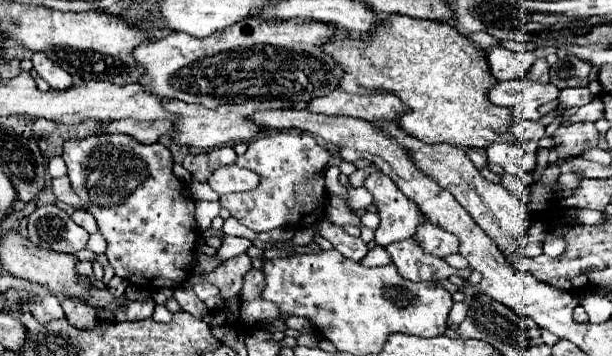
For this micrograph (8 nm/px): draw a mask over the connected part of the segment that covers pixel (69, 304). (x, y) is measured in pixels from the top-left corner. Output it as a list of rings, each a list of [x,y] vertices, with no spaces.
[[[64,299],[62,307],[64,307],[64,313],[68,317],[68,323],[78,327],[78,329],[92,329],[98,323],[98,313],[94,309],[90,309],[88,305]]]

